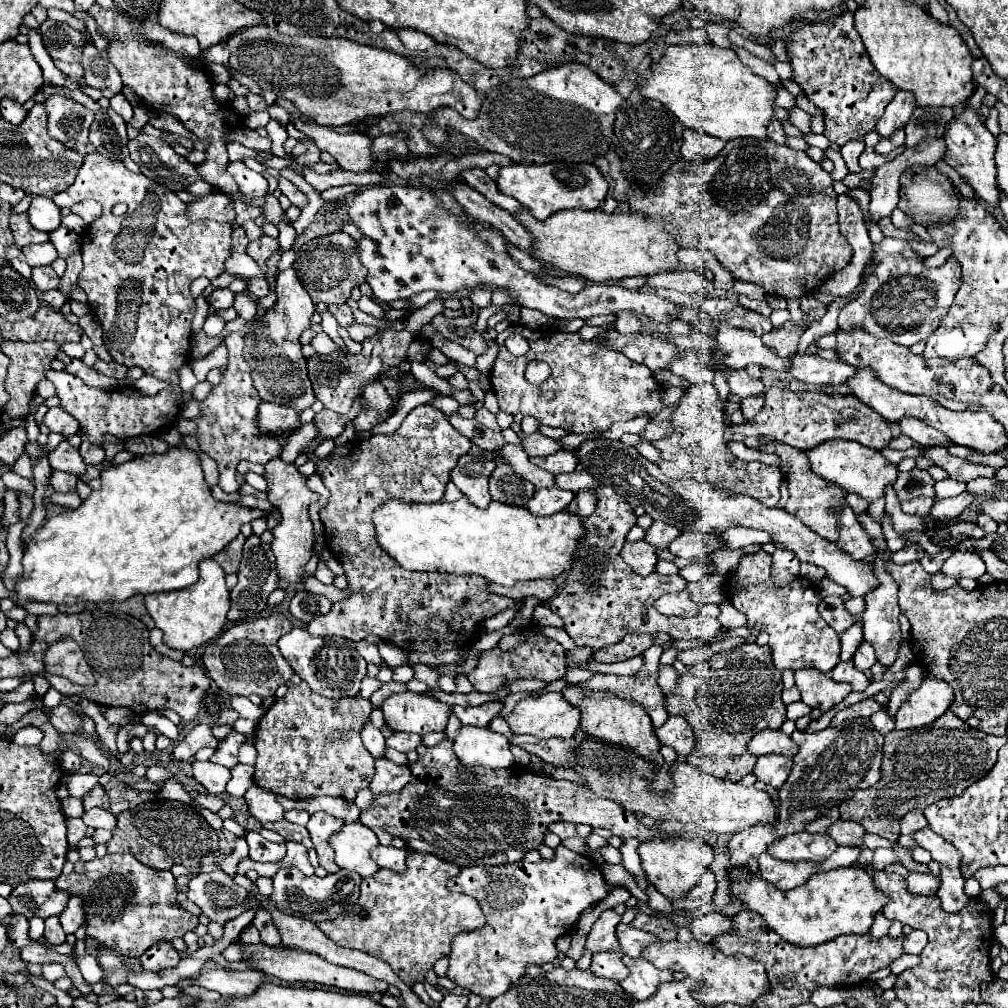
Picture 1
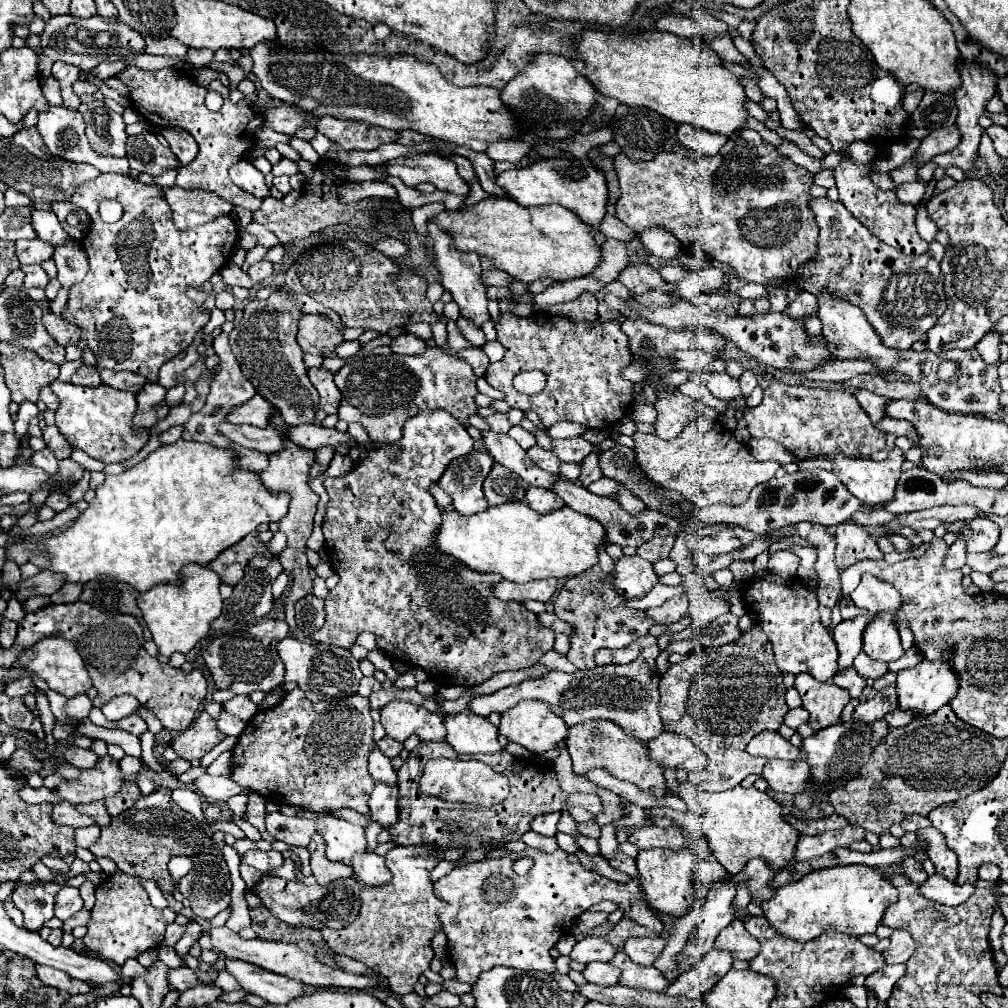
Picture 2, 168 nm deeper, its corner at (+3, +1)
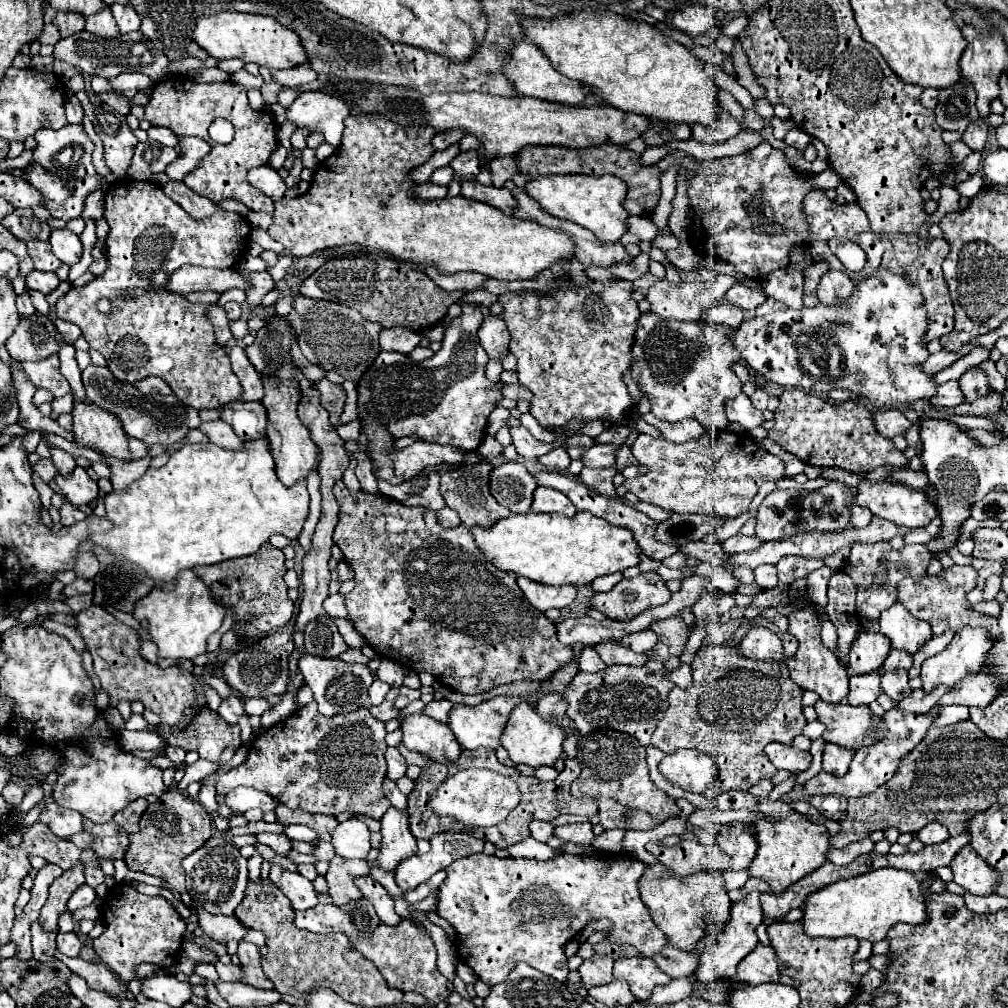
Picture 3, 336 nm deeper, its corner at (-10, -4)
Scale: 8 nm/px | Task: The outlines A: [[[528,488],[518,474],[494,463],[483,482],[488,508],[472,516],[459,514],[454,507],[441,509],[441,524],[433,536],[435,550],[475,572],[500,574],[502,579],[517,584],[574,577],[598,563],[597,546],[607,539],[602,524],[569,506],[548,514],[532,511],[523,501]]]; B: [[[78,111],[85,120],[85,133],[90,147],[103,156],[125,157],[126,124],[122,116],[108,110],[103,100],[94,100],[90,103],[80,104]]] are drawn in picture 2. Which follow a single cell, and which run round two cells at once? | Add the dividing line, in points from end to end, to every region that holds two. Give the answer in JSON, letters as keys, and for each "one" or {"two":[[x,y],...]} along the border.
{"A":{"two":[[522,501],[516,500],[488,505]]},"B":"one"}

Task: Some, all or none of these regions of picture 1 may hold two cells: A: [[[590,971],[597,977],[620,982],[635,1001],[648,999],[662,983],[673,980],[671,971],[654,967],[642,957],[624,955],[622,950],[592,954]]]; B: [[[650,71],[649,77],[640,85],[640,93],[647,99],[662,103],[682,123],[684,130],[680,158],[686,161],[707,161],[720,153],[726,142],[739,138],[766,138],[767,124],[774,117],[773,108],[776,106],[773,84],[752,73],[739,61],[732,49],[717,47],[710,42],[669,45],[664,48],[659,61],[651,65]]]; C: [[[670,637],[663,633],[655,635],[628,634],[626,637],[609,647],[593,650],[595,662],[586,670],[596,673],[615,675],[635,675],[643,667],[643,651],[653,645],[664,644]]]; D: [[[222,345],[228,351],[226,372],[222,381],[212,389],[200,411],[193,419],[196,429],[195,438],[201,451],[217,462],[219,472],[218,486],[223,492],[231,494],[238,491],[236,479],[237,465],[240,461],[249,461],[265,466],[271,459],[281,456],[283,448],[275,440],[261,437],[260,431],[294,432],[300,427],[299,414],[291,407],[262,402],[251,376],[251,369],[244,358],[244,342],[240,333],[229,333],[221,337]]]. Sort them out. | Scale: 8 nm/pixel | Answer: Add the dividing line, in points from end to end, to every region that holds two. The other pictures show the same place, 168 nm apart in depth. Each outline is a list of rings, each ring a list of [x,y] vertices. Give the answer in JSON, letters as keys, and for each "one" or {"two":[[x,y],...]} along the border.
{"A":{"two":[[624,955],[621,960],[629,972],[627,976],[619,981]]},"B":{"two":[[684,128],[694,128],[721,138],[725,142]]},"C":{"two":[[640,655],[611,663],[595,661]]},"D":{"two":[[261,401],[256,410],[255,423],[262,429]]}}

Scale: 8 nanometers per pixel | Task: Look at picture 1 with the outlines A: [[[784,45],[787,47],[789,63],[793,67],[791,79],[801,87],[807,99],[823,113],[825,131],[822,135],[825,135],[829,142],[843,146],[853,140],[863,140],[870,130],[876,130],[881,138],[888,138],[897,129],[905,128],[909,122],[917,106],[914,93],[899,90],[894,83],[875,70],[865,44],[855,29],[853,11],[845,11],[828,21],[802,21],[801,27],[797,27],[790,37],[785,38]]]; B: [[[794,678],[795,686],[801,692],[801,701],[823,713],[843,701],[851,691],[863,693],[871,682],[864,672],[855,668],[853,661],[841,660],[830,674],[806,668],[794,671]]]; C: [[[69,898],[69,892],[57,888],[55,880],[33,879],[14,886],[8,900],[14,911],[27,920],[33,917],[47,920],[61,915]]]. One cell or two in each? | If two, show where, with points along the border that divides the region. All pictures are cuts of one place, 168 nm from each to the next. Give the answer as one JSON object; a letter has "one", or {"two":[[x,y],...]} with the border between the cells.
{"A":{"two":[[900,90],[886,105],[882,117],[876,123],[876,129]]},"B":{"two":[[829,676],[838,682],[846,682],[852,690]]},"C":"one"}

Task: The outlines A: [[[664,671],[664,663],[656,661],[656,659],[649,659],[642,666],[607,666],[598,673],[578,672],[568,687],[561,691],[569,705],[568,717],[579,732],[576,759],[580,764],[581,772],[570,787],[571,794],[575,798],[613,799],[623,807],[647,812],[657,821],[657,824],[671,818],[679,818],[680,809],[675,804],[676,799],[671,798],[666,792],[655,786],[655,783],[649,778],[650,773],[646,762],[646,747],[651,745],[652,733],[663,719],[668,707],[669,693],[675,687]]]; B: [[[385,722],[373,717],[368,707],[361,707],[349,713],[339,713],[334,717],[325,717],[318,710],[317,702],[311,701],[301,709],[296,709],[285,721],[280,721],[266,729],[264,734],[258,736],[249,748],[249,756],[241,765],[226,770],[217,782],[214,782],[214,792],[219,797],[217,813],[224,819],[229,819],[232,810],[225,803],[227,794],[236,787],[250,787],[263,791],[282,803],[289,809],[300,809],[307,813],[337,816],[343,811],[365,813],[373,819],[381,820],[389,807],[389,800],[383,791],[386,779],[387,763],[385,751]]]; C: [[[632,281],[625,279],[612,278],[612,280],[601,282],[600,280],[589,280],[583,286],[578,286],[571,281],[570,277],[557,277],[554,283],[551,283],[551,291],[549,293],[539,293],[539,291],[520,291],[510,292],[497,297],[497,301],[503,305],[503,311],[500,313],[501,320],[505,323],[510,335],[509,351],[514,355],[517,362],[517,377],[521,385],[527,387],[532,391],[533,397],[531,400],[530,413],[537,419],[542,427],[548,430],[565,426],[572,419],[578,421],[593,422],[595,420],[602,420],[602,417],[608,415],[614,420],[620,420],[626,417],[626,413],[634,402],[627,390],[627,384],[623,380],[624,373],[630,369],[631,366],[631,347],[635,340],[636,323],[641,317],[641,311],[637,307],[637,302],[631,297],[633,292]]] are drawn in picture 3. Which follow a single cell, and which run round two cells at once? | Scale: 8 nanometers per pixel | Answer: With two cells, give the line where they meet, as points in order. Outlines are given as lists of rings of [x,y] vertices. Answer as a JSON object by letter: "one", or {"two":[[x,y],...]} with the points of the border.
{"A":{"two":[[579,735],[607,727],[631,734],[645,747]]},"B":"one","C":"one"}

